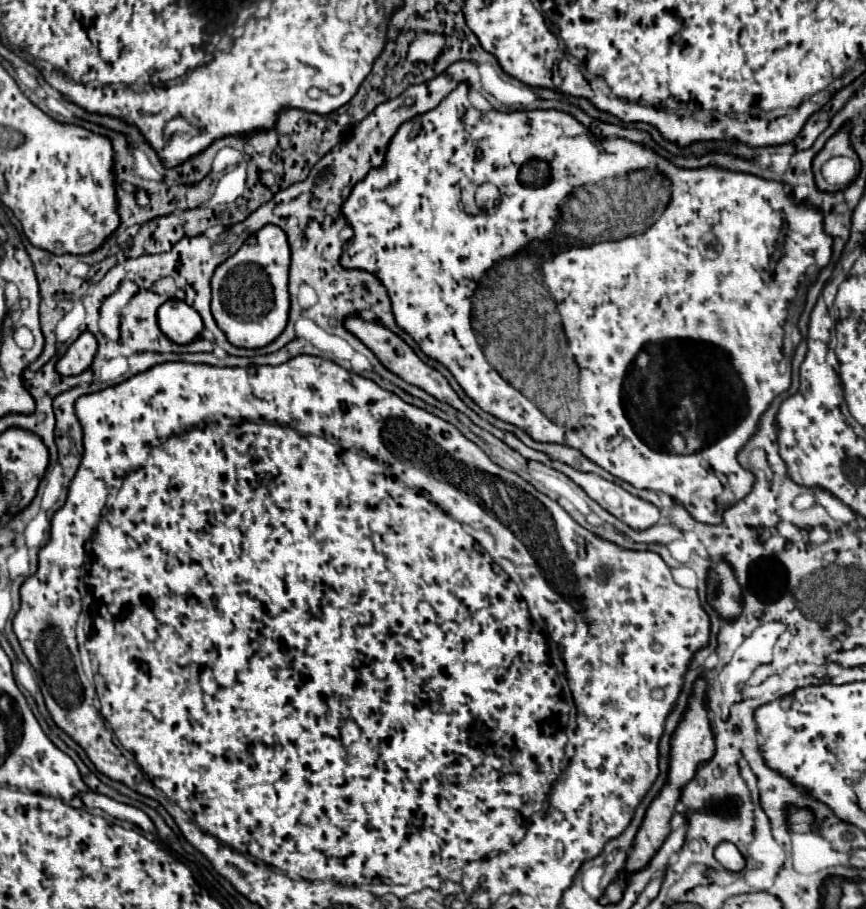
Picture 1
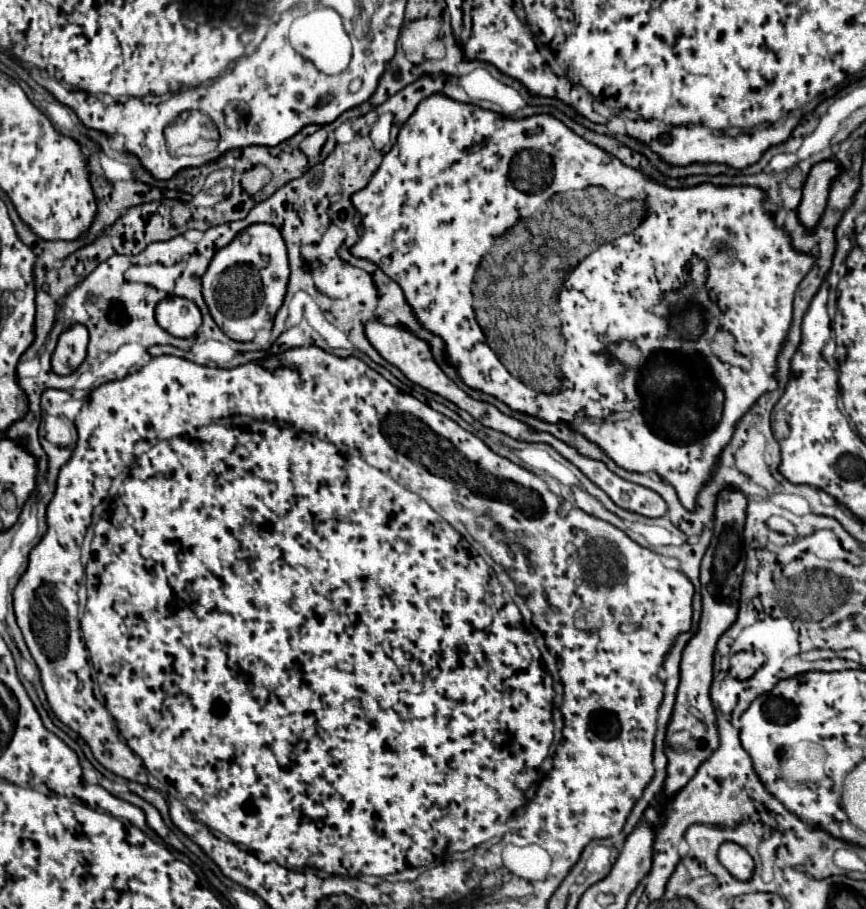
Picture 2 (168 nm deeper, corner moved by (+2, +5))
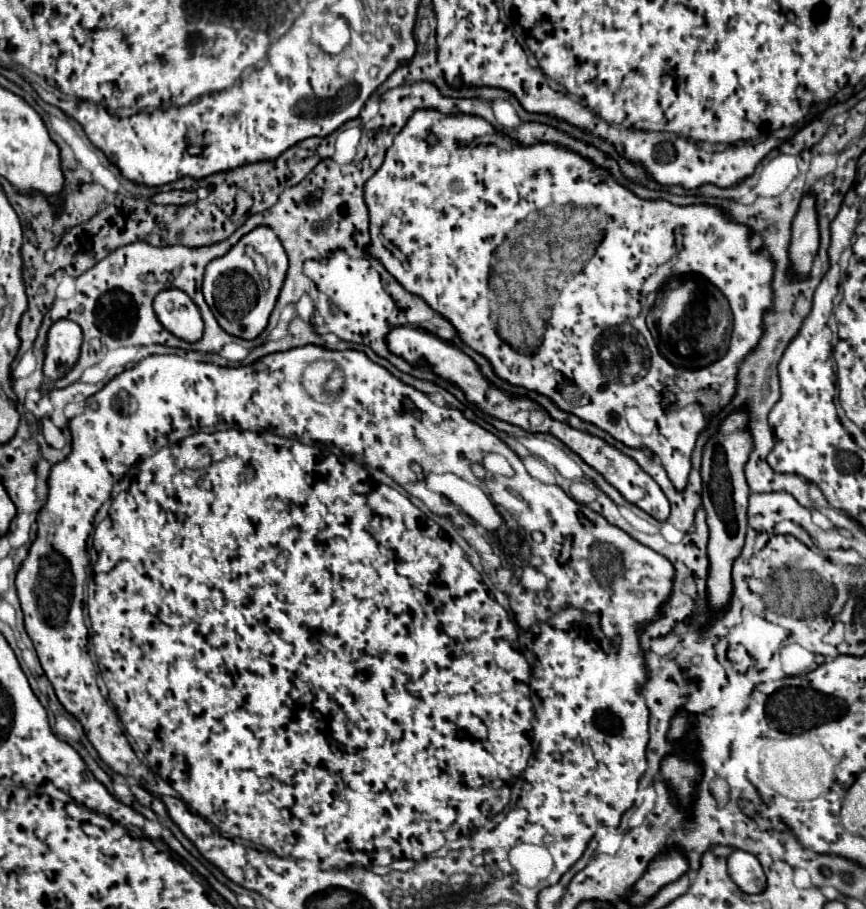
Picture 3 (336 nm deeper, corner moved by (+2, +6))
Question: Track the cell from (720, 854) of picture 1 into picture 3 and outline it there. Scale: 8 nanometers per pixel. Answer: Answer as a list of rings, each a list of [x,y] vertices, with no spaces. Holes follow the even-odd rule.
[[[738,849],[728,857],[728,873],[744,893],[762,893],[766,889],[766,875],[760,861],[746,851]]]

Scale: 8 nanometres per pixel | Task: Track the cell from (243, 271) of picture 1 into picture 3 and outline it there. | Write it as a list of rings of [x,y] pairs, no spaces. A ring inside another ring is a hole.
[[[256,227],[252,233],[244,235],[238,241],[238,245],[234,245],[224,257],[210,261],[204,271],[202,293],[204,293],[204,299],[210,307],[210,311],[216,317],[218,325],[234,337],[256,339],[268,325],[268,317],[270,317],[274,303],[278,299],[278,293],[282,289],[286,269],[288,269],[286,251],[284,251],[280,239],[276,237],[276,233],[268,227]],[[248,245],[252,245],[260,255],[266,257],[266,263],[268,263],[266,281],[260,279],[260,275],[254,269],[254,261],[250,257],[246,257],[246,253],[244,253],[244,249]]]

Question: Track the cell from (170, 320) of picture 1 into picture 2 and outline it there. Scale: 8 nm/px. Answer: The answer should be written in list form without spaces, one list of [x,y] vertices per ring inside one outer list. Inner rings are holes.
[[[170,296],[156,306],[156,322],[176,338],[192,338],[202,324],[202,314],[192,300]]]

